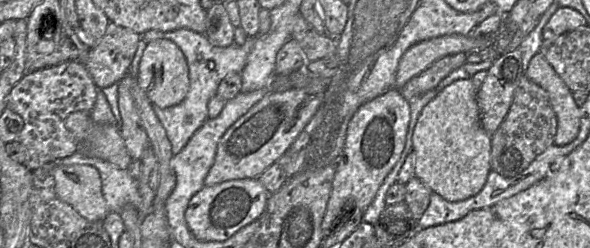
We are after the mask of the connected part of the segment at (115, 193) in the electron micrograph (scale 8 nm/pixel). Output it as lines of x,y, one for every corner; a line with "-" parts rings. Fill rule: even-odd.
78,150
72,156
44,165
34,172
36,178
45,178
52,175
53,167
58,165
89,165
99,172
102,182
102,194
110,212
119,213
127,204
137,209
141,204
138,191
138,179
134,179
127,170
122,170
110,162
89,155

